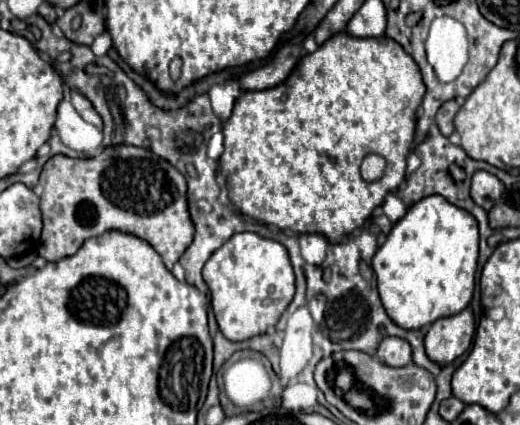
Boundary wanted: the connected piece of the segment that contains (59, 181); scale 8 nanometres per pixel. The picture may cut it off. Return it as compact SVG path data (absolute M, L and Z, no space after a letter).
M120 144L94 158L54 156L42 168L40 188L44 228L38 254L48 262L76 254L88 238L118 230L146 240L160 254L164 266L172 270L192 242L194 226L188 212L186 178L150 150Z

